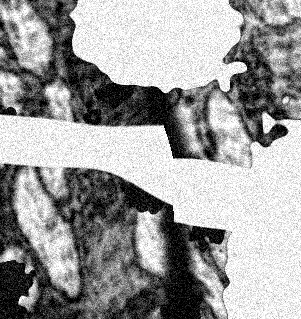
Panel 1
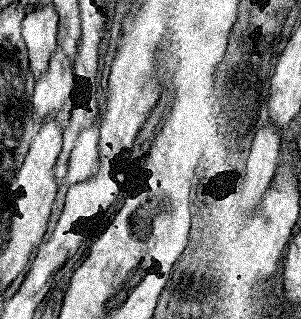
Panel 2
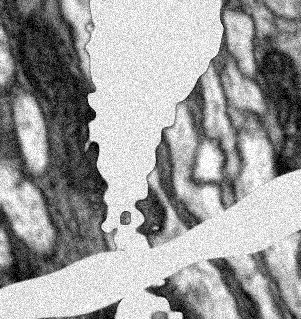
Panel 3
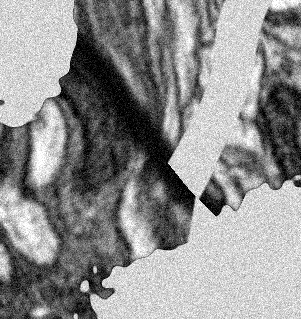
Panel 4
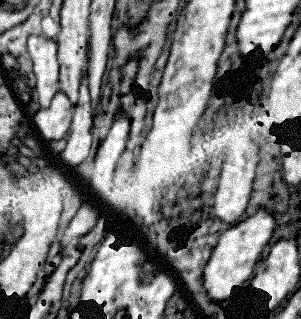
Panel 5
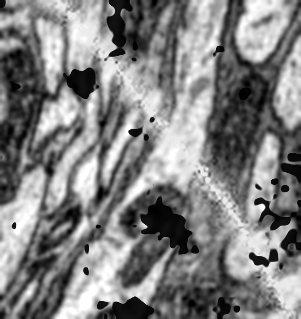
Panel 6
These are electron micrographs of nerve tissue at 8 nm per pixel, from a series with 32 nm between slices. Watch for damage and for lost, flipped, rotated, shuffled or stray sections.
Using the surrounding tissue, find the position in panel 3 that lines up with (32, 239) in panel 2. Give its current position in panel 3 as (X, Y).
(276, 274)

